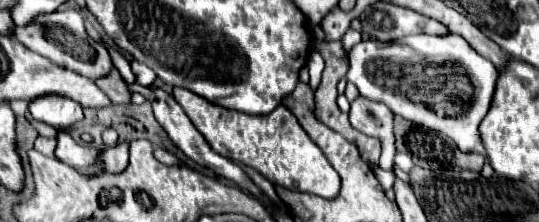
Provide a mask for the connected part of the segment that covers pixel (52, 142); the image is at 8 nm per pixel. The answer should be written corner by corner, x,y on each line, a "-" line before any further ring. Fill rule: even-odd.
39,136
34,143
34,149
47,156
55,156
55,146
57,146
55,138
43,138
43,136

